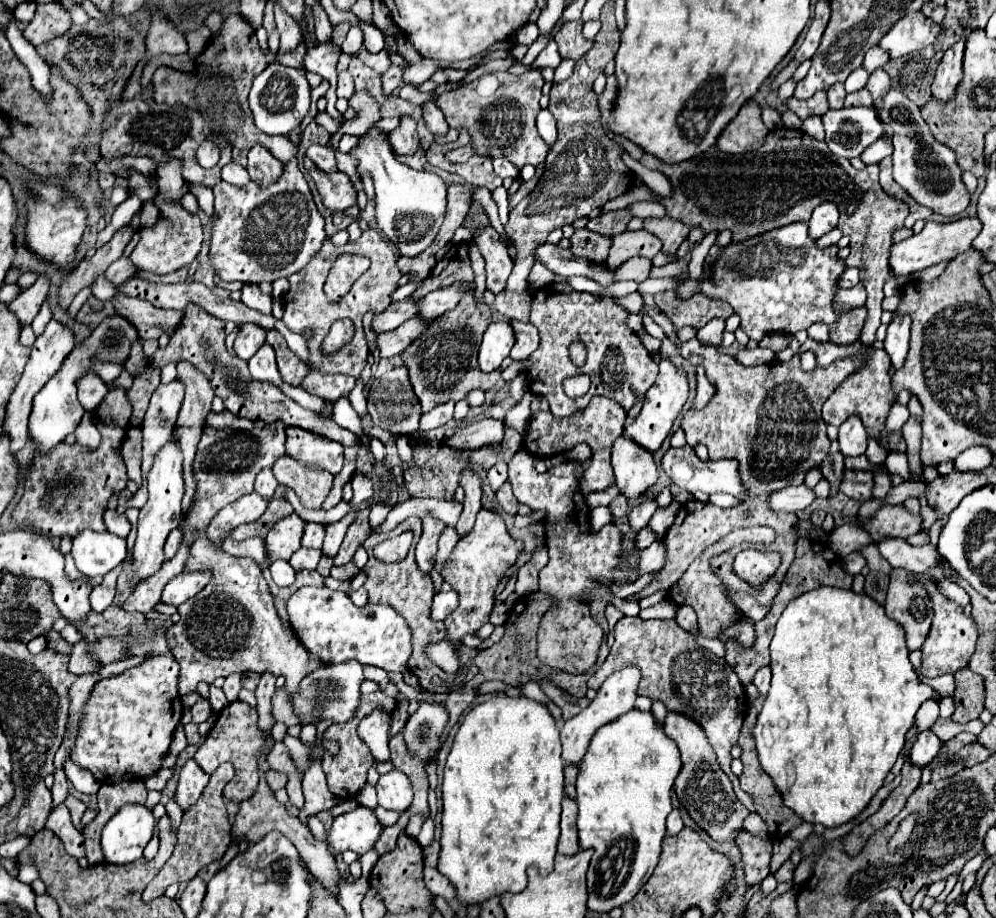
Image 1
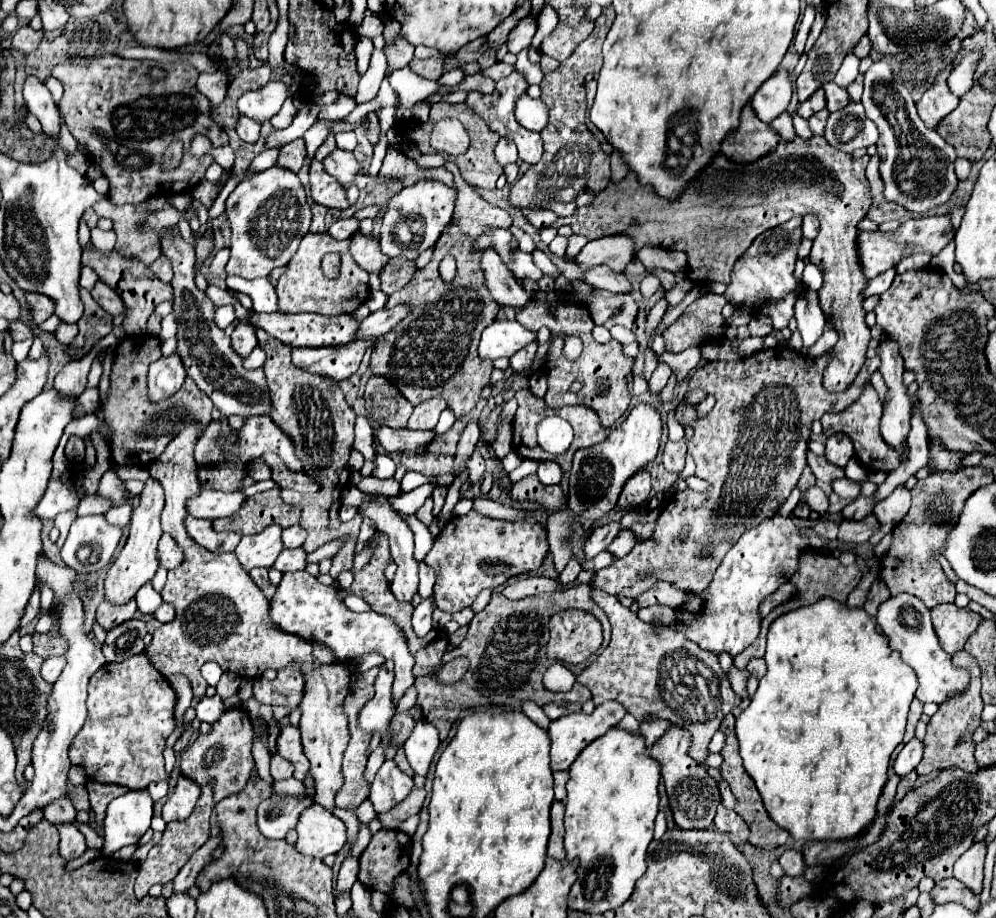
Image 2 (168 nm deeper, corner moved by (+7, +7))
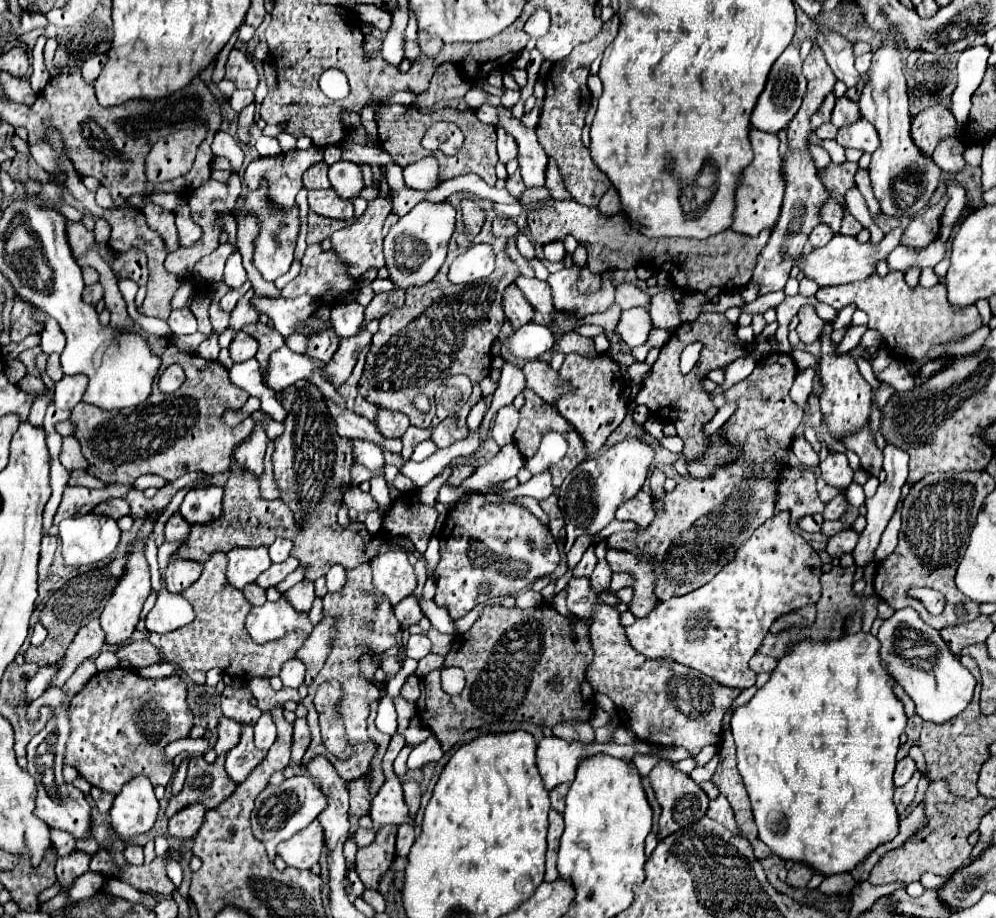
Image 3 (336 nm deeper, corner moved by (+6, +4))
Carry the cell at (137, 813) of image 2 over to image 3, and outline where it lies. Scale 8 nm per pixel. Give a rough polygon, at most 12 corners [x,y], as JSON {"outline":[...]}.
{"outline":[[134,777],[110,809],[112,829],[134,837],[152,829],[158,799]]}

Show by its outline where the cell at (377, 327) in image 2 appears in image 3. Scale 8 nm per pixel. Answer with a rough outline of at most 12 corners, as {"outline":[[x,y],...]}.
{"outline":[[370,333],[342,339],[324,379],[338,389],[352,373]]}

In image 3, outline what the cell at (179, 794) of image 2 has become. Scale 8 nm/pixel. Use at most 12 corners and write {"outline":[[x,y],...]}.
{"outline":[[200,803],[180,810],[168,822],[169,835],[194,839],[206,808]]}

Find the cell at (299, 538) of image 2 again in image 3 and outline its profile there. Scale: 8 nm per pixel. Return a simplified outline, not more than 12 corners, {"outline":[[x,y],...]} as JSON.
{"outline":[[276,539],[268,549],[270,561],[280,563],[290,555],[292,541]]}

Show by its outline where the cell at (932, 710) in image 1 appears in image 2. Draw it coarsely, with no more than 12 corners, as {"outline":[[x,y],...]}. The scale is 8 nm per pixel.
{"outline":[[909,594],[887,598],[877,624],[919,680],[917,700],[945,702],[967,688],[929,610]]}

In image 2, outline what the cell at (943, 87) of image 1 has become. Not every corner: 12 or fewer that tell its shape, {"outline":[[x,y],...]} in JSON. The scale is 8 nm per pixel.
{"outline":[[945,66],[917,102],[919,118],[935,128],[959,104]]}

